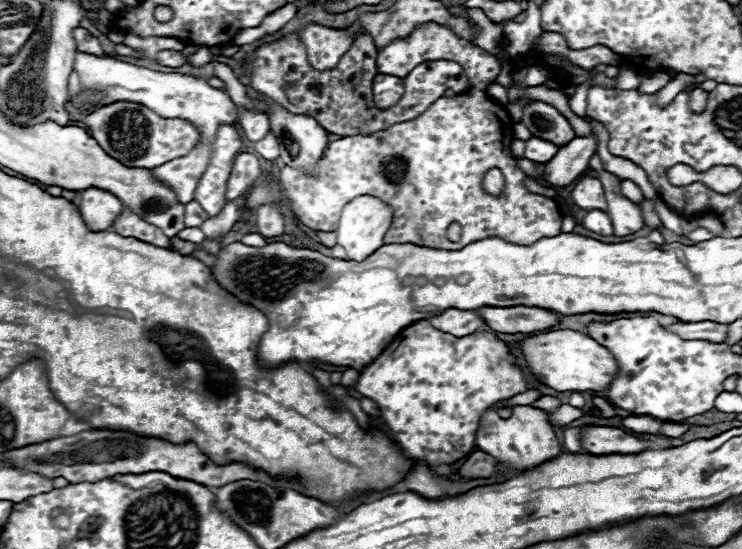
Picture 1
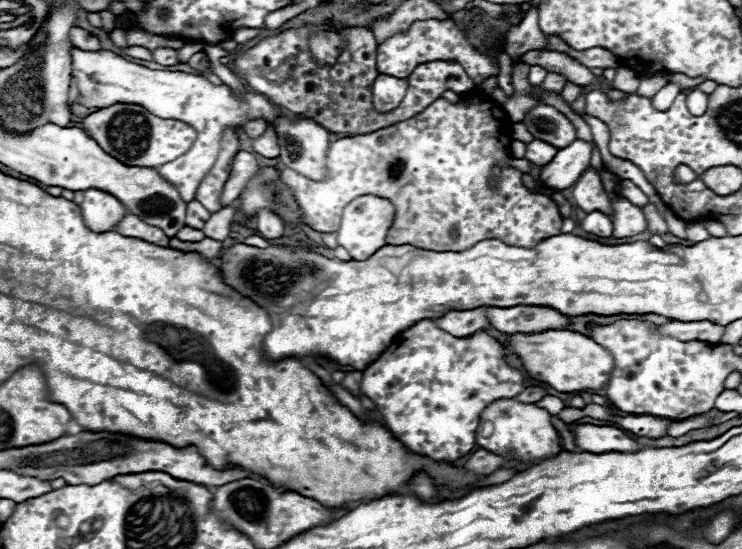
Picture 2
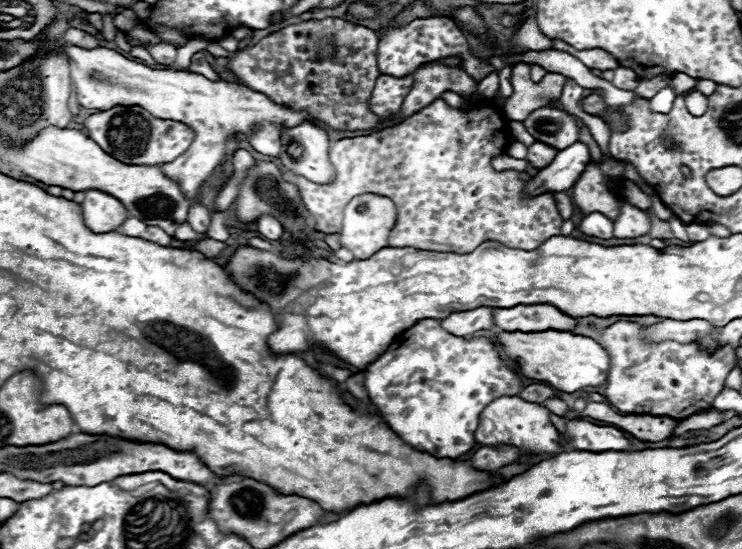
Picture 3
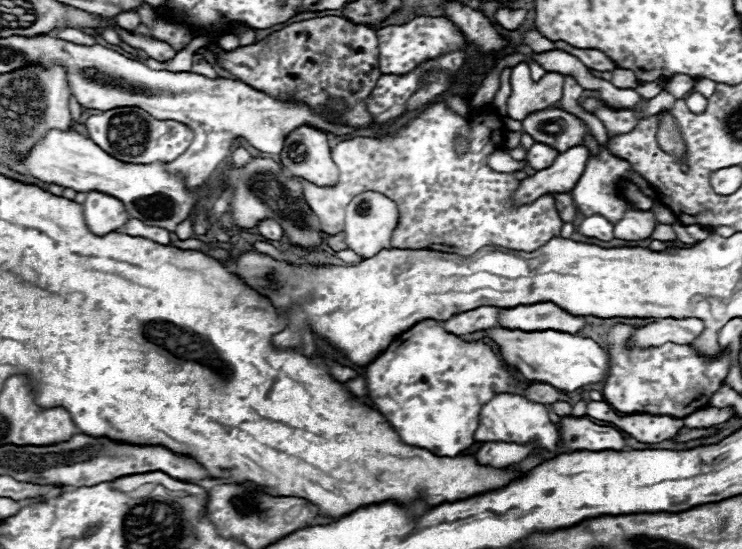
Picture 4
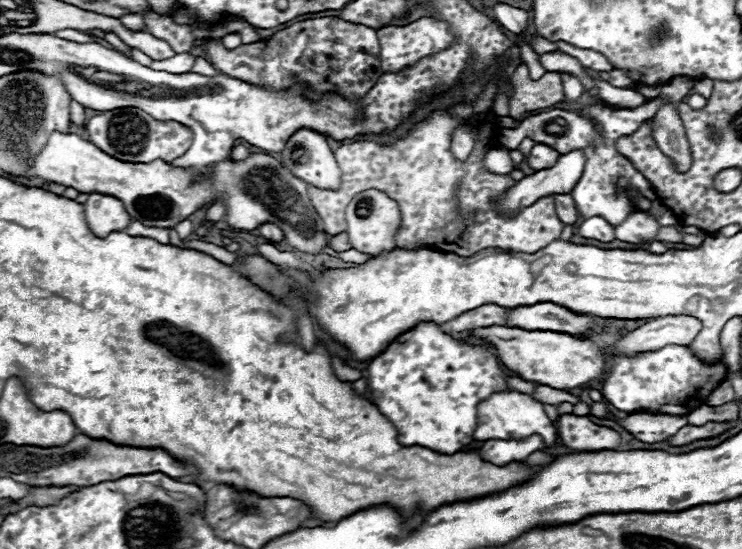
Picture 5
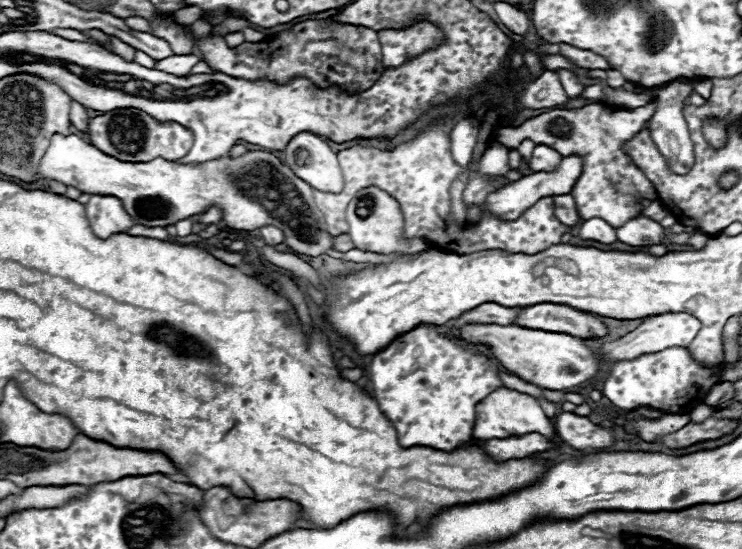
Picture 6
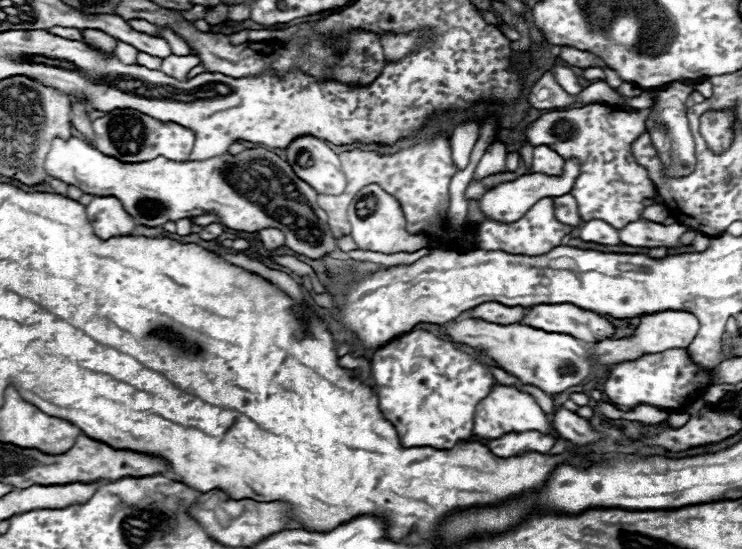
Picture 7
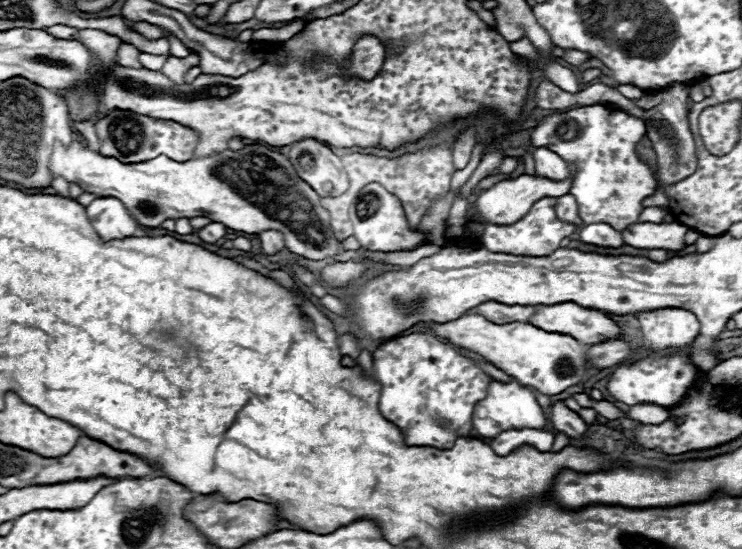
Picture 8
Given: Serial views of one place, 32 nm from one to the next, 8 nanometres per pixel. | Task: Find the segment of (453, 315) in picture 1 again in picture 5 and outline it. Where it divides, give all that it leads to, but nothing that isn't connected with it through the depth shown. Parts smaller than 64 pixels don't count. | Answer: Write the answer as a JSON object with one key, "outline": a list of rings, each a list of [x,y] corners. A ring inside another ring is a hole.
{"outline":[[[484,304],[448,320],[444,328],[446,332],[462,334],[468,330],[474,330],[476,326],[500,326],[504,324],[504,316],[506,316],[506,308],[496,306],[496,304]]]}

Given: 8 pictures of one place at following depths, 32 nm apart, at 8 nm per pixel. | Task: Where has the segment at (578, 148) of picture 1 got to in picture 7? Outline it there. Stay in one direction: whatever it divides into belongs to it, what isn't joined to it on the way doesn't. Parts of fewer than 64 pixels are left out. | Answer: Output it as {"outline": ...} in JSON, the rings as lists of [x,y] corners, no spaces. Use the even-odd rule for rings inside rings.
{"outline":[[[570,158],[570,160],[564,160],[564,170],[562,170],[562,176],[548,176],[548,174],[524,174],[520,176],[518,180],[514,182],[502,182],[498,184],[496,188],[492,188],[490,192],[484,194],[484,198],[480,200],[480,208],[482,212],[488,216],[488,218],[494,218],[498,222],[514,222],[518,218],[522,218],[540,198],[546,198],[546,196],[562,196],[562,194],[568,194],[576,182],[580,174],[580,162],[576,158]]]}

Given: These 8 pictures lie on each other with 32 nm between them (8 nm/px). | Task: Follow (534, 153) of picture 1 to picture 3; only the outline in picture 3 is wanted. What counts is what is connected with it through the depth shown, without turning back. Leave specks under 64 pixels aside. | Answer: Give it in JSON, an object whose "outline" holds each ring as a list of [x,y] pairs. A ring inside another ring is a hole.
{"outline":[[[536,140],[534,144],[528,146],[526,160],[528,160],[534,168],[544,168],[544,166],[548,166],[548,162],[552,162],[552,158],[556,156],[556,152],[558,152],[556,148],[552,148],[552,146]]]}

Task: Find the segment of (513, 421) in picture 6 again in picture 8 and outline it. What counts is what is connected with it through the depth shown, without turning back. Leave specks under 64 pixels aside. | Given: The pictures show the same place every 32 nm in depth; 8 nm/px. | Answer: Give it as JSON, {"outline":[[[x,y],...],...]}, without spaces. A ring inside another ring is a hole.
{"outline":[[[492,380],[488,386],[488,396],[474,406],[472,430],[482,438],[496,438],[500,430],[512,430],[512,428],[522,430],[524,426],[532,426],[536,430],[548,430],[548,418],[544,410],[538,406],[534,394],[528,388],[520,386],[518,382],[502,384]]]}

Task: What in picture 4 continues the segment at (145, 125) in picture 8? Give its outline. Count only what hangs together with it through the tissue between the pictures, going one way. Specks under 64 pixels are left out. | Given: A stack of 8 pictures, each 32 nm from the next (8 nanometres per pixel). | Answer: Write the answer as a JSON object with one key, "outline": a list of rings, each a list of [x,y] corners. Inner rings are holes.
{"outline":[[[120,106],[94,114],[84,122],[84,126],[88,130],[88,138],[92,138],[104,152],[128,164],[172,162],[188,150],[194,138],[194,132],[188,126],[174,120],[156,120],[136,106]]]}

